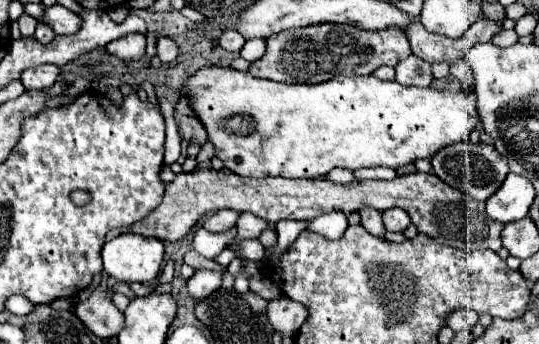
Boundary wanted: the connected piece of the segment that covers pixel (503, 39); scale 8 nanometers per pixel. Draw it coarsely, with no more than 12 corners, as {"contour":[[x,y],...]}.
{"contour":[[502,30],[494,44],[512,46],[518,42],[516,30]]}

